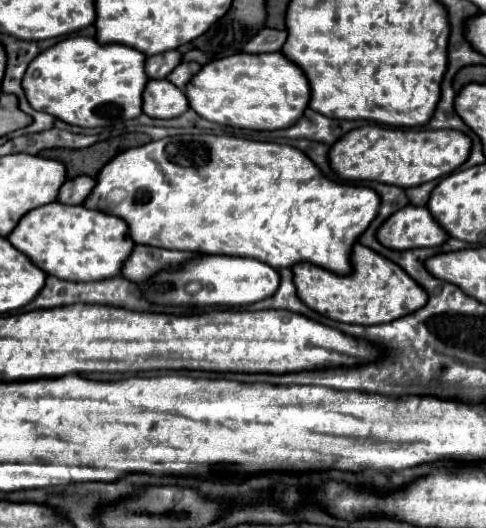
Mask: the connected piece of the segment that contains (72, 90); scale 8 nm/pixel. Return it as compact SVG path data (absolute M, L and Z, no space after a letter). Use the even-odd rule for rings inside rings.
M68 37L42 51L42 55L38 55L34 63L30 63L22 79L22 89L32 109L44 111L68 125L86 129L110 127L118 121L134 119L142 113L142 91L148 83L148 77L144 73L144 61L146 55L126 45L100 45L92 37Z

